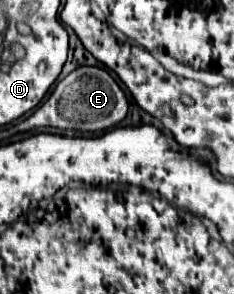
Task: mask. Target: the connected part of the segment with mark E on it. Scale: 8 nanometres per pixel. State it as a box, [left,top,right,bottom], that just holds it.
[28,67,128,133]

